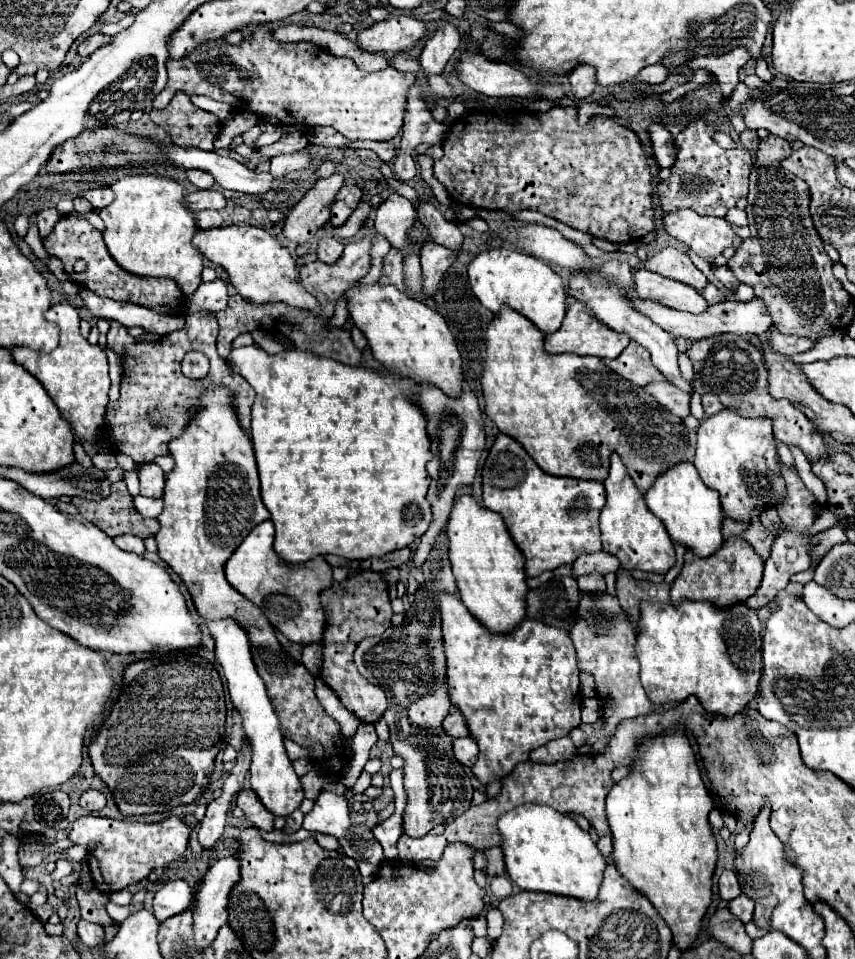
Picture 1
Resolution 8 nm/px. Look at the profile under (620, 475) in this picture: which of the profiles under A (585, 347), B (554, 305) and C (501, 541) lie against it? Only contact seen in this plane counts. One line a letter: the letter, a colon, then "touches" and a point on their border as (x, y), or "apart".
A: apart
B: apart
C: apart

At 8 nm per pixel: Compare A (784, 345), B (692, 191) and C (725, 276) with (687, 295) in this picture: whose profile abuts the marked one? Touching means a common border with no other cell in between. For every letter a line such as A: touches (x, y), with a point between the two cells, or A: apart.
A: apart
B: apart
C: apart

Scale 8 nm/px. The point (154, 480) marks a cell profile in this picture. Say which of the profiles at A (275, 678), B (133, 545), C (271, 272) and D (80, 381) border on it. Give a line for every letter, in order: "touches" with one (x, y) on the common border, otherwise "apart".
A: touches (164, 485)
B: apart
C: apart
D: apart

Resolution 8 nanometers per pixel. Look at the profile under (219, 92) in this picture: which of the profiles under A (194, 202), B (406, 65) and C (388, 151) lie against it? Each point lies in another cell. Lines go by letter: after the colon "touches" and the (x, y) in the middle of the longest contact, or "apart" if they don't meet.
A: apart
B: touches (402, 71)
C: touches (367, 139)

